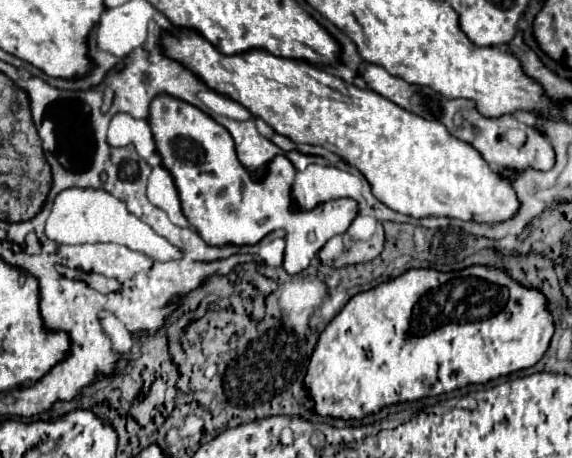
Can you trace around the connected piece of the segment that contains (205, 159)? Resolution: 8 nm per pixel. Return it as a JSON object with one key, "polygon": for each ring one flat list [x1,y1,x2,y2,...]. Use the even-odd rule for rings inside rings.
{"polygon":[[160,93,152,99,148,123,154,135,156,151,164,169,174,177,182,213,198,235,214,247,254,245,266,233,288,229,288,221,296,217,290,211,294,165,284,155,274,157,262,177,254,179,238,161,232,135,198,107]]}

